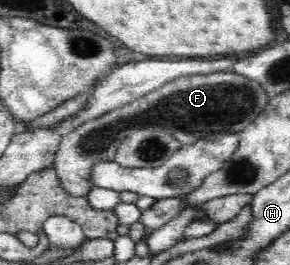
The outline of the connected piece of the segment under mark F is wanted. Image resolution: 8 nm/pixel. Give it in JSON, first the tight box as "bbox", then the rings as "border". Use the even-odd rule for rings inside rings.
{"bbox":[53,70,269,197],"border":[[[229,70],[209,74],[180,76],[153,89],[122,107],[80,124],[66,133],[58,145],[53,168],[61,187],[72,197],[89,193],[92,184],[92,167],[100,161],[115,161],[120,143],[140,129],[165,131],[181,144],[198,140],[218,141],[225,135],[239,134],[258,117],[268,105],[269,95],[255,81]]]}

